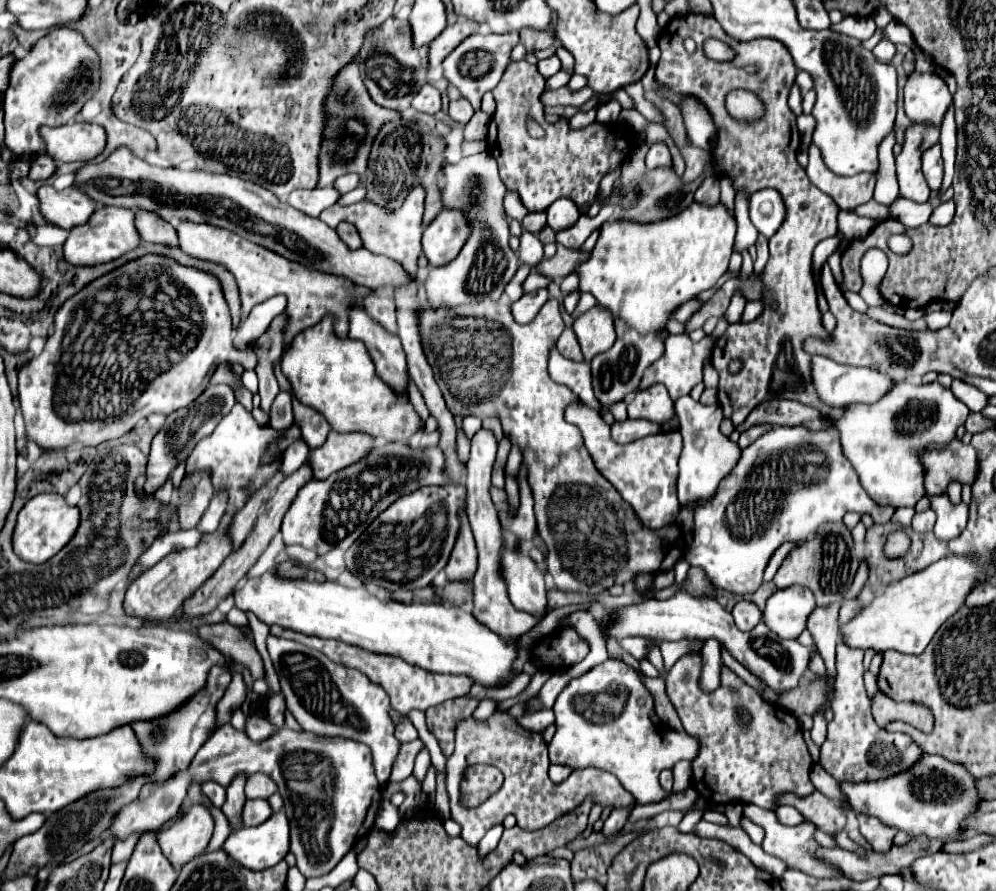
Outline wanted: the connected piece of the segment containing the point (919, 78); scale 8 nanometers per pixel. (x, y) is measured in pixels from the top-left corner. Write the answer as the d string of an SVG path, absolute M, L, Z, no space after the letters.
M912 73L904 87L904 109L912 123L936 125L940 127L948 107L952 105L952 95L944 79L936 73Z

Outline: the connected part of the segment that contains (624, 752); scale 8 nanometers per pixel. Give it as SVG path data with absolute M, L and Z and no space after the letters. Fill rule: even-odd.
M604 661L600 665L596 665L594 669L590 669L588 673L572 679L562 693L558 695L556 703L554 703L554 715L556 715L556 733L554 739L548 743L548 751L550 751L550 763L556 765L566 765L566 767L598 767L604 769L612 775L618 777L618 781L622 783L622 787L632 793L636 797L636 803L652 803L652 801L660 801L664 799L668 793L662 791L660 783L658 783L658 775L662 769L666 767L674 767L678 761L692 761L692 757L696 757L698 753L698 745L696 739L692 737L680 737L678 731L670 729L666 723L662 723L658 719L658 715L654 713L654 697L650 695L650 691L644 687L644 683L638 679L636 671L620 661ZM614 687L626 687L626 703L622 705L622 711L614 717L608 719L606 713L600 713L592 719L588 719L588 711L584 711L590 707L590 697L594 699L596 695L614 689Z

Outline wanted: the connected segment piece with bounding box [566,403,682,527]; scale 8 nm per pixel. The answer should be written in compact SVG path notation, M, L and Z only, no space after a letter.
M584 403L570 405L566 409L566 421L580 427L584 445L594 457L596 467L600 473L620 491L620 495L636 507L640 519L652 527L668 525L674 521L680 509L676 497L676 477L678 477L678 457L682 451L682 435L680 431L668 431L638 439L628 445L618 445L610 439L610 427L602 421L596 409L590 409Z

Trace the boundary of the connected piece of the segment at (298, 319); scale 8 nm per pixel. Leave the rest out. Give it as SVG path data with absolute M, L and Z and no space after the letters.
M180 221L176 225L176 233L180 239L180 247L184 251L188 251L190 255L198 257L198 259L208 259L208 261L216 261L226 265L236 281L238 281L238 289L240 289L240 299L242 299L242 315L248 315L248 311L252 309L252 305L258 305L260 301L266 301L272 295L286 295L288 297L288 327L286 327L286 345L292 341L292 337L312 325L316 325L328 311L336 315L336 335L338 337L346 337L348 335L348 313L352 311L354 305L360 303L360 299L366 299L368 295L372 295L370 287L362 287L356 283L348 285L348 279L344 277L336 277L332 273L324 273L324 271L316 271L310 269L306 265L300 265L296 261L290 261L286 257L280 257L276 253L272 253L270 249L264 249L262 245L244 241L240 235L230 233L228 229L216 227L216 225L208 225L208 223L194 223L194 221Z

